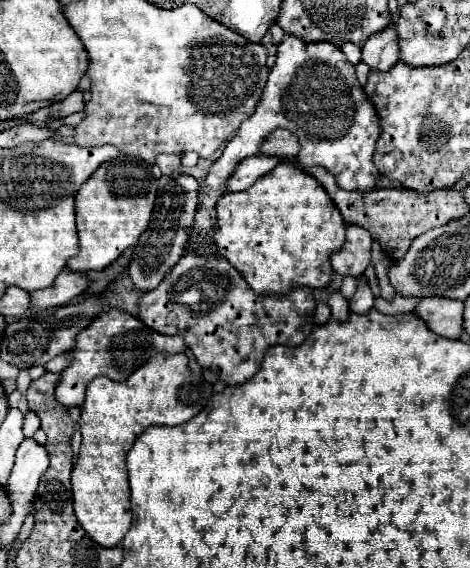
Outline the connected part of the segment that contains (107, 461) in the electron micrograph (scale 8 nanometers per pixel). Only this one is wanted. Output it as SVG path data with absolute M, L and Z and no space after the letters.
M159 353L123 383L109 377L97 377L89 383L78 421L83 445L71 473L71 487L75 517L87 535L101 547L117 547L131 527L125 457L135 439L147 427L189 421L213 395L211 383L193 373L187 363L189 357L185 353Z

